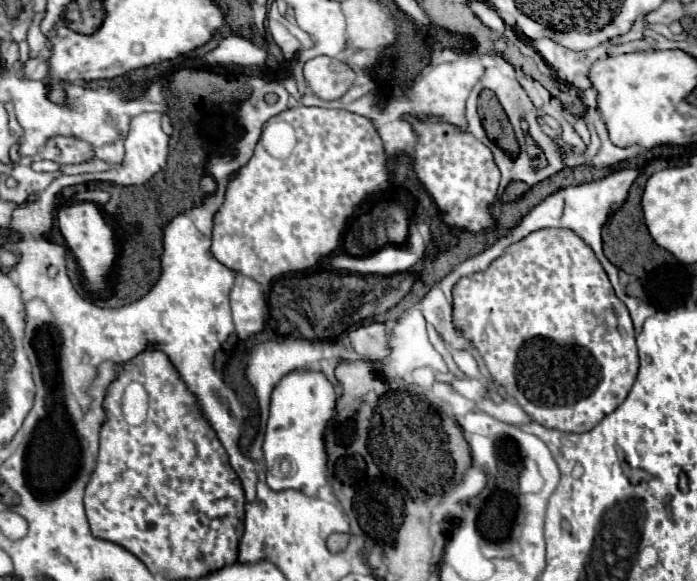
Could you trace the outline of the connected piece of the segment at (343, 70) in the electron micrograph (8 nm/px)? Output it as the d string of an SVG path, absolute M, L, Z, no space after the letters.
M316 57L304 65L304 79L316 97L324 101L340 99L354 83L356 73L332 57Z

